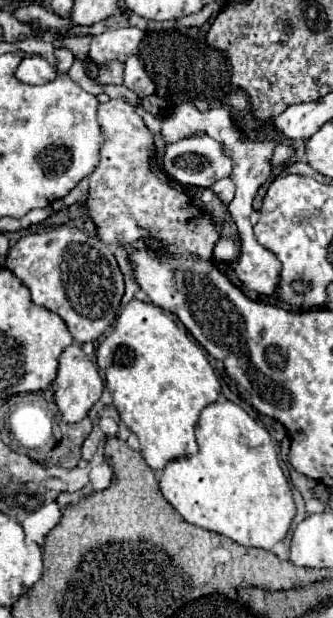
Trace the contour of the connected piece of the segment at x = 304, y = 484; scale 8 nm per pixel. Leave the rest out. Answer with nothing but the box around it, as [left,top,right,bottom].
[291,469,315,493]

